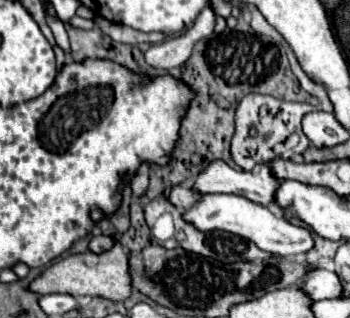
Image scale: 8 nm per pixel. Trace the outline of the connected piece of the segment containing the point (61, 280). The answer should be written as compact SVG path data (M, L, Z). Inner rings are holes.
M118 239L110 250L94 254L70 254L52 266L48 266L36 280L28 284L28 290L34 294L70 294L70 296L104 296L110 300L126 300L132 292L130 274L128 274L128 254L122 250Z

